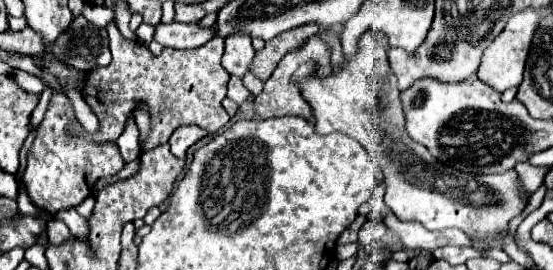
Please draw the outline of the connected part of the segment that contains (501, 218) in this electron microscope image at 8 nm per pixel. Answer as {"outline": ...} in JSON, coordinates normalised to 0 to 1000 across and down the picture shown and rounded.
{"outline":[[[667,107],[649,152],[646,211],[631,219],[613,270],[570,293],[566,233],[537,256],[533,293],[548,315],[552,367],[566,396],[573,493],[613,485],[660,537],[667,581],[696,641],[696,752],[722,811],[754,819],[776,856],[830,841],[852,878],[863,930],[881,937],[884,893],[902,900],[906,870],[920,870],[920,819],[953,759],[935,641],[924,626],[902,648],[823,648],[750,530],[732,485],[718,285],[703,256],[696,174],[700,137],[685,107]]]}

